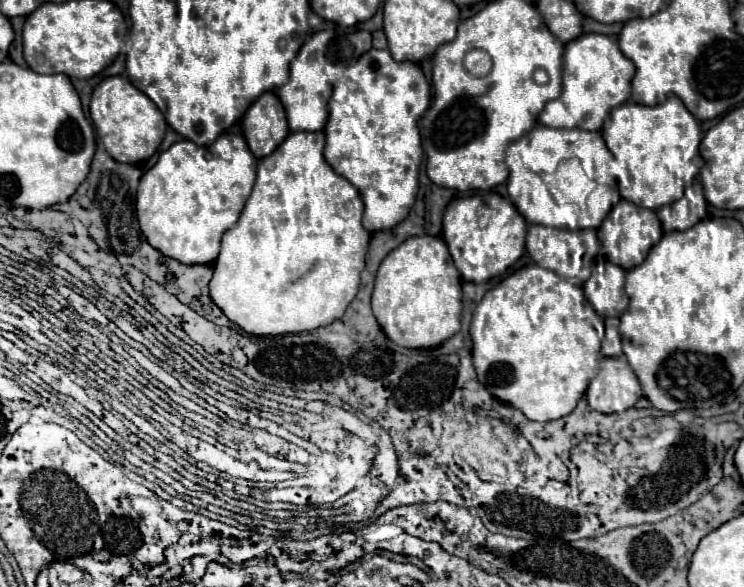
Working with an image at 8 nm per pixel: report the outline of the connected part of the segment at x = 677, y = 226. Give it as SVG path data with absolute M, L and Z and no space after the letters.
M698 182L688 187L680 200L658 210L658 218L662 222L664 232L688 230L690 226L707 217L707 202L703 188Z

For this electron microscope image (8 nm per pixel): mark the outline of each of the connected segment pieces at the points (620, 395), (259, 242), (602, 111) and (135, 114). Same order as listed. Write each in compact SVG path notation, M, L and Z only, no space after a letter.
M602 358L598 374L586 390L590 408L602 414L620 414L632 408L640 396L640 382L626 358Z
M290 132L286 142L282 142L282 146L278 146L278 150L274 150L274 154L262 158L258 162L258 172L256 172L256 182L254 182L254 190L242 210L242 216L238 220L238 224L228 230L222 238L222 250L218 260L214 262L214 278L210 282L210 296L212 302L234 322L238 324L242 330L246 330L248 334L254 336L276 336L276 334L296 334L296 332L308 332L326 324L332 324L334 320L338 320L346 306L354 300L358 286L360 286L360 272L364 270L364 258L366 258L366 250L370 244L370 234L364 230L362 226L362 210L364 204L360 200L358 190L342 176L338 176L328 162L324 160L324 134L322 132Z
M584 34L566 44L562 94L544 106L540 122L552 128L600 130L606 114L610 114L614 106L628 102L632 78L634 64L620 52L614 38L608 38L604 34Z
M122 76L106 78L94 88L90 100L90 116L102 144L106 146L106 152L114 160L126 164L138 164L142 160L148 160L158 150L168 128L164 114L158 110L158 106Z

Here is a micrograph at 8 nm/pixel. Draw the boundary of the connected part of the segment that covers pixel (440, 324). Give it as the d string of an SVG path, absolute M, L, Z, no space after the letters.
M412 236L394 248L380 264L372 310L384 334L404 348L436 348L460 330L462 278L438 236Z

